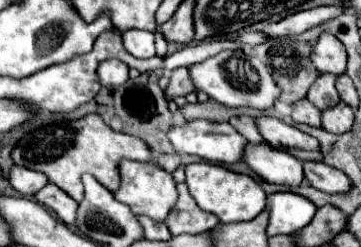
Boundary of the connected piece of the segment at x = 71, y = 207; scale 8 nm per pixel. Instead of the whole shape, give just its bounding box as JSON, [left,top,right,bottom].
[35,183,77,225]

